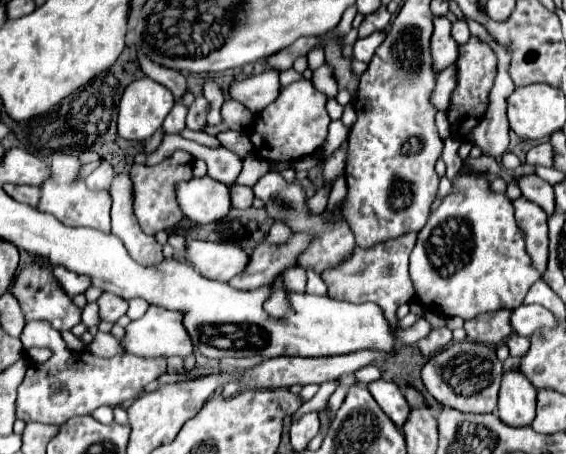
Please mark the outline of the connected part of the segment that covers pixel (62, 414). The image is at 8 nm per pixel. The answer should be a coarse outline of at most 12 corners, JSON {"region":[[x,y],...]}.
{"region":[[43,320],[21,340],[53,350],[29,364],[17,418],[65,424],[139,398],[165,358],[67,350]]}

